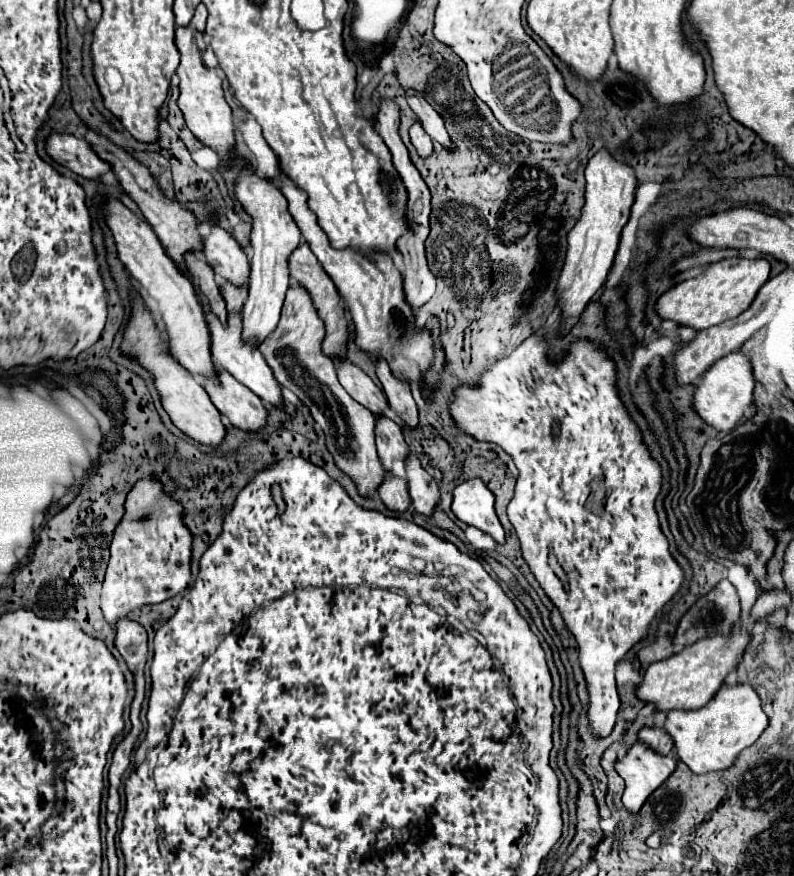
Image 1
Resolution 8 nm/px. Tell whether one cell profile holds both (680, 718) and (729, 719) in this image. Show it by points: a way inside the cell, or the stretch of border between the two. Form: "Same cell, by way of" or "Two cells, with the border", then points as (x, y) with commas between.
Same cell, by way of (705, 715)

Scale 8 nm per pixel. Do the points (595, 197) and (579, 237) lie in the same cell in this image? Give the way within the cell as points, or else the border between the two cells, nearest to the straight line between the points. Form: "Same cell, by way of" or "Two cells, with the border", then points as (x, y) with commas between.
Same cell, by way of (590, 217)

